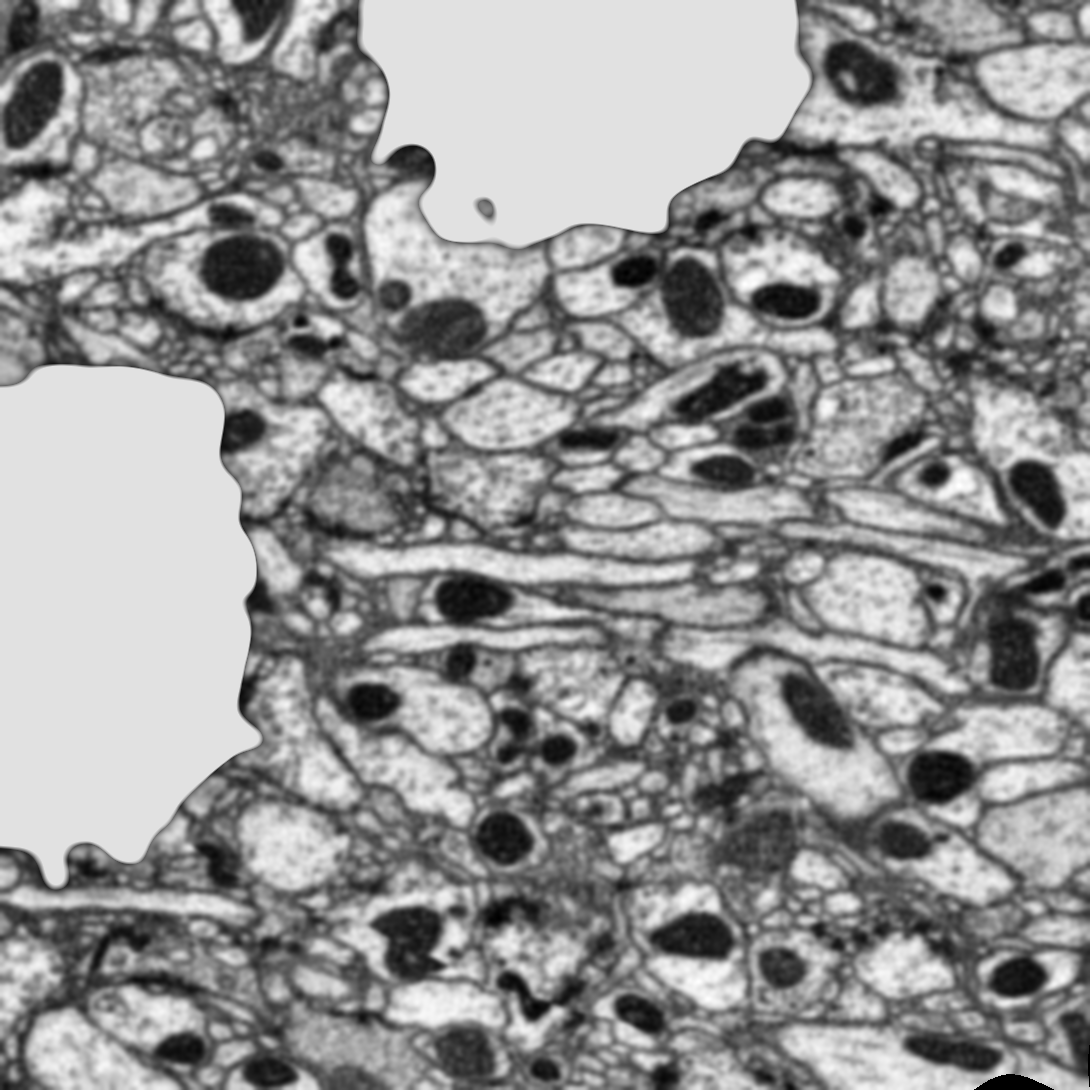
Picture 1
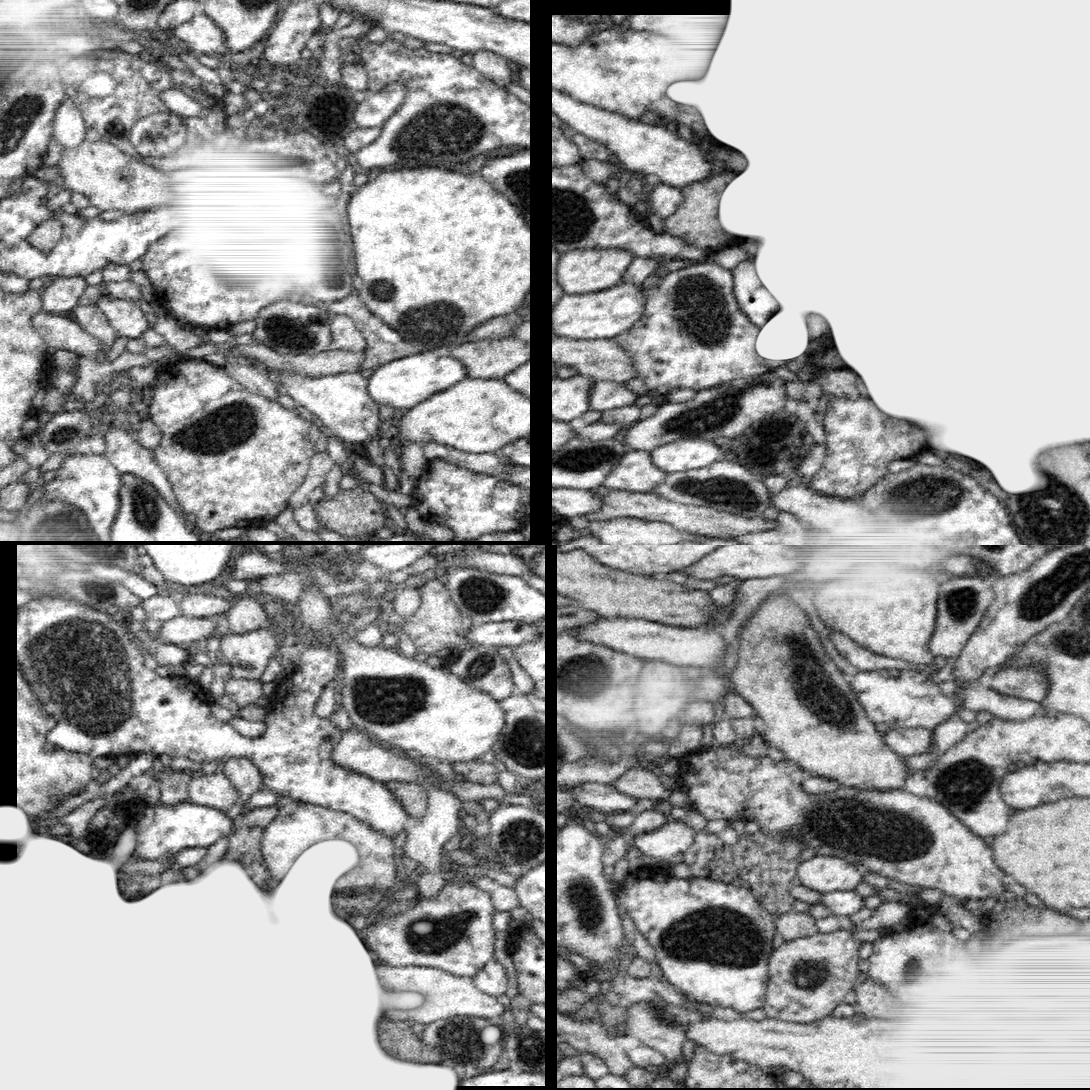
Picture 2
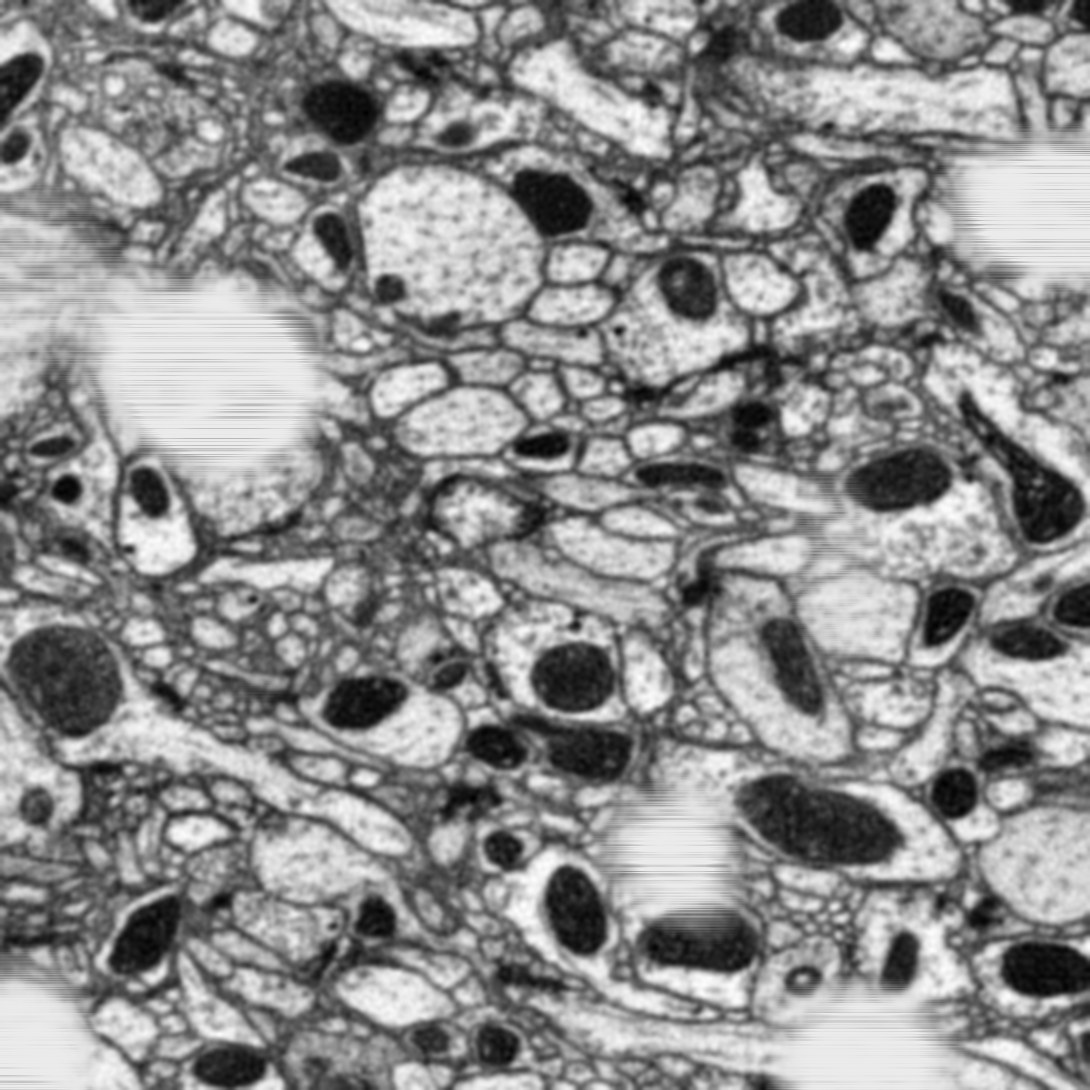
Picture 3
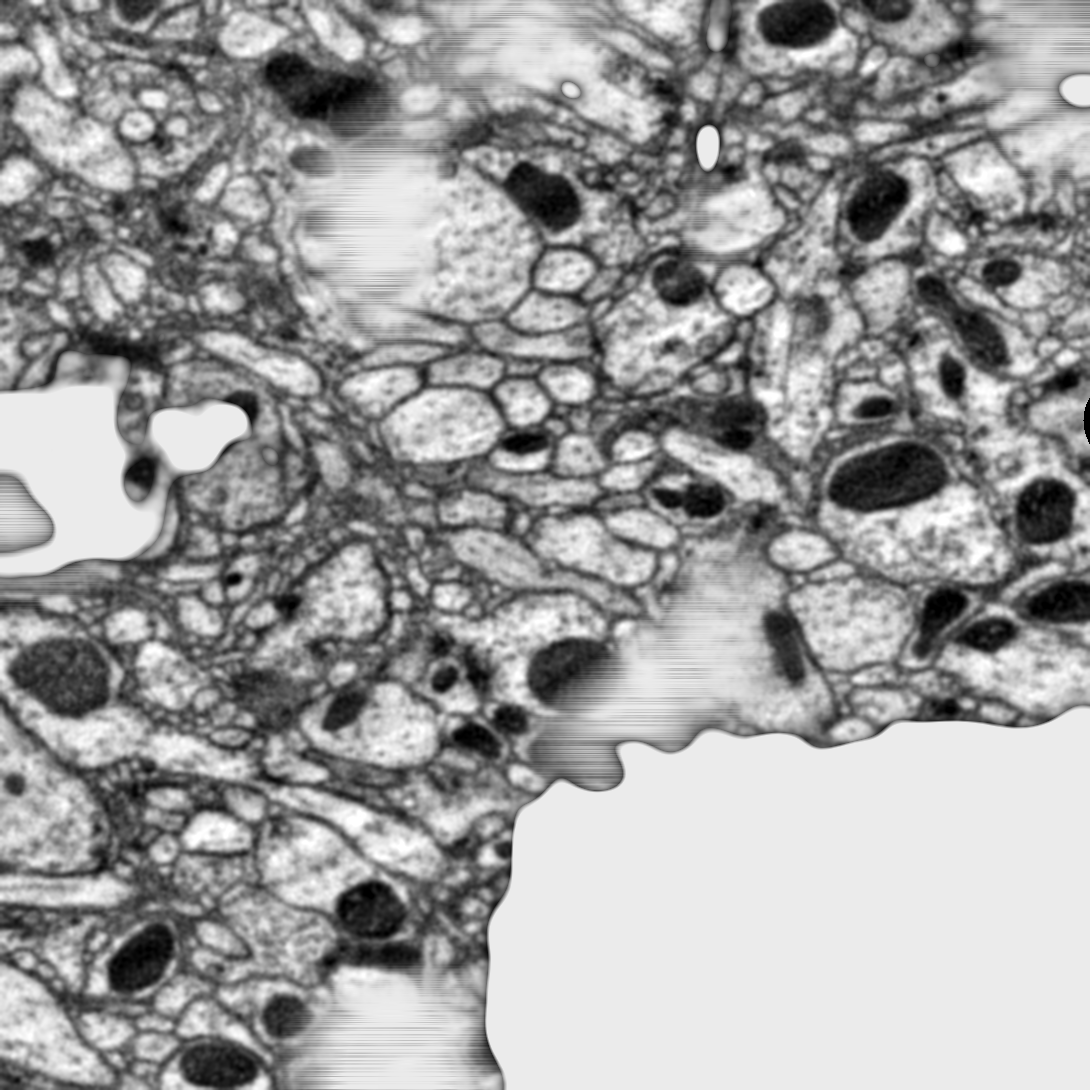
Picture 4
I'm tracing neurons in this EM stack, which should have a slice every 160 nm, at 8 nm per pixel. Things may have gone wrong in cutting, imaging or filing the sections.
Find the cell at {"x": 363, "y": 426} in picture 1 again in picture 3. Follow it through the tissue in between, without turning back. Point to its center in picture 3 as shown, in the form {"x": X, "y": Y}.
{"x": 324, "y": 392}

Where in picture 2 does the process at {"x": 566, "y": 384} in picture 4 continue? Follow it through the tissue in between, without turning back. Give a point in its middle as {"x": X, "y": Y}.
{"x": 603, "y": 395}

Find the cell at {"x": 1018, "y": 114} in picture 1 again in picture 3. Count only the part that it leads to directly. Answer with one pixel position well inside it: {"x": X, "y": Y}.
{"x": 1084, "y": 66}

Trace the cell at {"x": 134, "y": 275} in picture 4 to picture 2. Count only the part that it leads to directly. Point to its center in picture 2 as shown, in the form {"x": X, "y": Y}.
{"x": 128, "y": 320}

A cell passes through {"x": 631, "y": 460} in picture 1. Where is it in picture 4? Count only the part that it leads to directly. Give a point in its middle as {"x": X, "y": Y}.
{"x": 577, "y": 455}

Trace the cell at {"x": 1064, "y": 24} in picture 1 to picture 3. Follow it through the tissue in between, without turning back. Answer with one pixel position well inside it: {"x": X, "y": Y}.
{"x": 1029, "y": 28}

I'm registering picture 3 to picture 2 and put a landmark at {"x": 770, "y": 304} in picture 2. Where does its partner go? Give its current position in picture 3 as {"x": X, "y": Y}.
{"x": 764, "y": 290}

